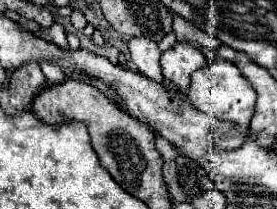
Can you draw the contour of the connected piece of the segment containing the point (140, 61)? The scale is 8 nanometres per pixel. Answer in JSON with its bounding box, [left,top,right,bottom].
[128,36,162,82]

